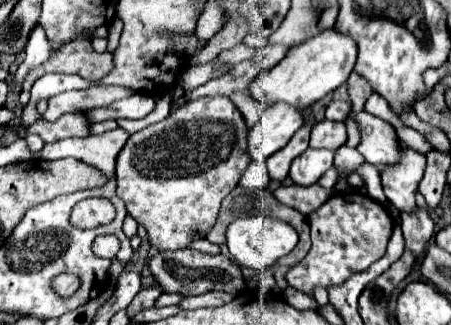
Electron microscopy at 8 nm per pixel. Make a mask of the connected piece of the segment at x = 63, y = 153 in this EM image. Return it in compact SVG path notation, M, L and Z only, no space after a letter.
M116 128L112 132L104 132L98 136L68 138L68 140L60 140L56 144L46 144L42 154L34 154L34 158L46 158L46 160L78 158L78 160L88 162L90 166L104 170L104 174L110 178L110 176L114 176L118 152L126 144L128 136L130 134L124 128Z

